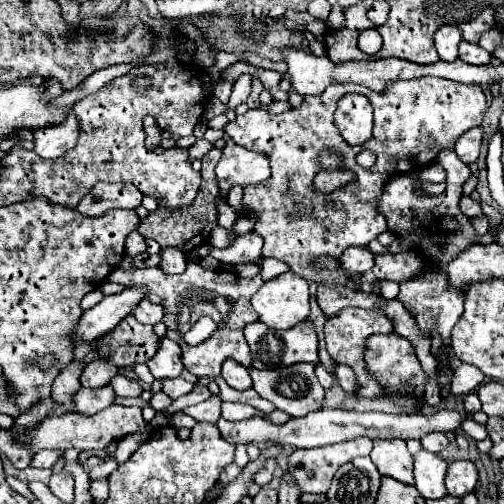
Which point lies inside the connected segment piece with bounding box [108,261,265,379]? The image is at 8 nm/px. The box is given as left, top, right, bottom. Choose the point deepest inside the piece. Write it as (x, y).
(217, 303)

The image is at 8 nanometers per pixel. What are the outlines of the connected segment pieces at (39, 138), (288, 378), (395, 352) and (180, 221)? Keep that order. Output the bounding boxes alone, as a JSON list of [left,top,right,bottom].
[[33,113,77,159],[251,363,325,417],[365,333,425,401],[139,179,219,253]]

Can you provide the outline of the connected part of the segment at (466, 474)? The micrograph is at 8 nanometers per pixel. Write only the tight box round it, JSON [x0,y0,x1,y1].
[445,461,477,495]

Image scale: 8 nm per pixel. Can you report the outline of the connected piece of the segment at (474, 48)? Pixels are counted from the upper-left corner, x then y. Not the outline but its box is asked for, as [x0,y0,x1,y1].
[459,41,491,65]

